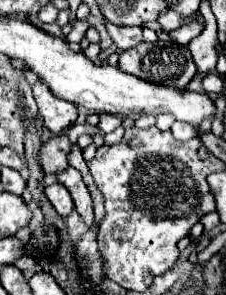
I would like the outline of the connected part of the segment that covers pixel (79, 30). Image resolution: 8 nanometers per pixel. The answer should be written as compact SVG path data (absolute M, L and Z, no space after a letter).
M77 20L72 31L65 37L65 40L69 43L76 42L80 43L89 28L89 23L87 21Z

